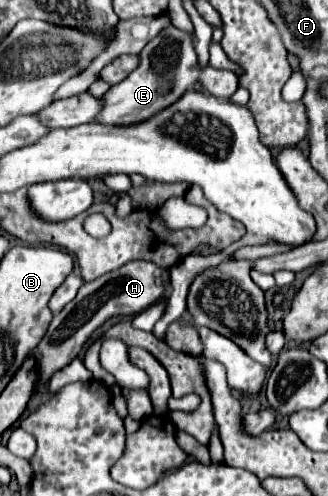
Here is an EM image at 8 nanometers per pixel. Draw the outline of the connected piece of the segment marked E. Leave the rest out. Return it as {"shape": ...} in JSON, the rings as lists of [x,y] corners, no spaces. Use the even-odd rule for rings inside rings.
{"shape":[[[174,25],[164,29],[158,37],[154,37],[140,53],[142,61],[138,69],[134,69],[122,83],[112,85],[104,97],[102,97],[102,109],[94,117],[94,123],[102,125],[118,125],[128,127],[142,121],[148,121],[162,109],[176,103],[184,91],[188,91],[194,81],[200,81],[202,85],[210,87],[210,93],[218,99],[228,99],[238,89],[238,77],[232,71],[222,71],[214,67],[200,69],[198,67],[198,55],[194,51],[194,37],[178,31]]]}

